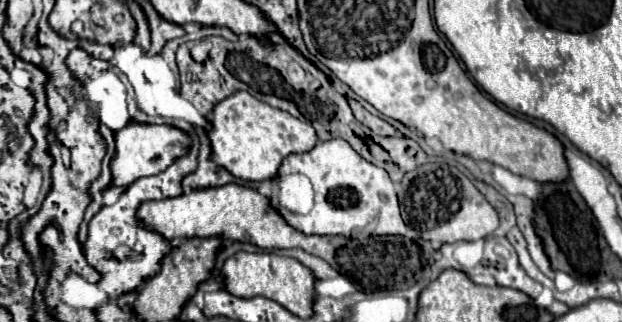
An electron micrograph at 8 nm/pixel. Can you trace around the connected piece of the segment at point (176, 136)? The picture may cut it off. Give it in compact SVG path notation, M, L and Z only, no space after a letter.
M128 123L124 129L116 133L116 159L110 163L112 167L112 185L130 185L132 181L148 175L162 173L176 159L186 157L190 151L192 139L186 131L174 125L146 125L146 123Z

